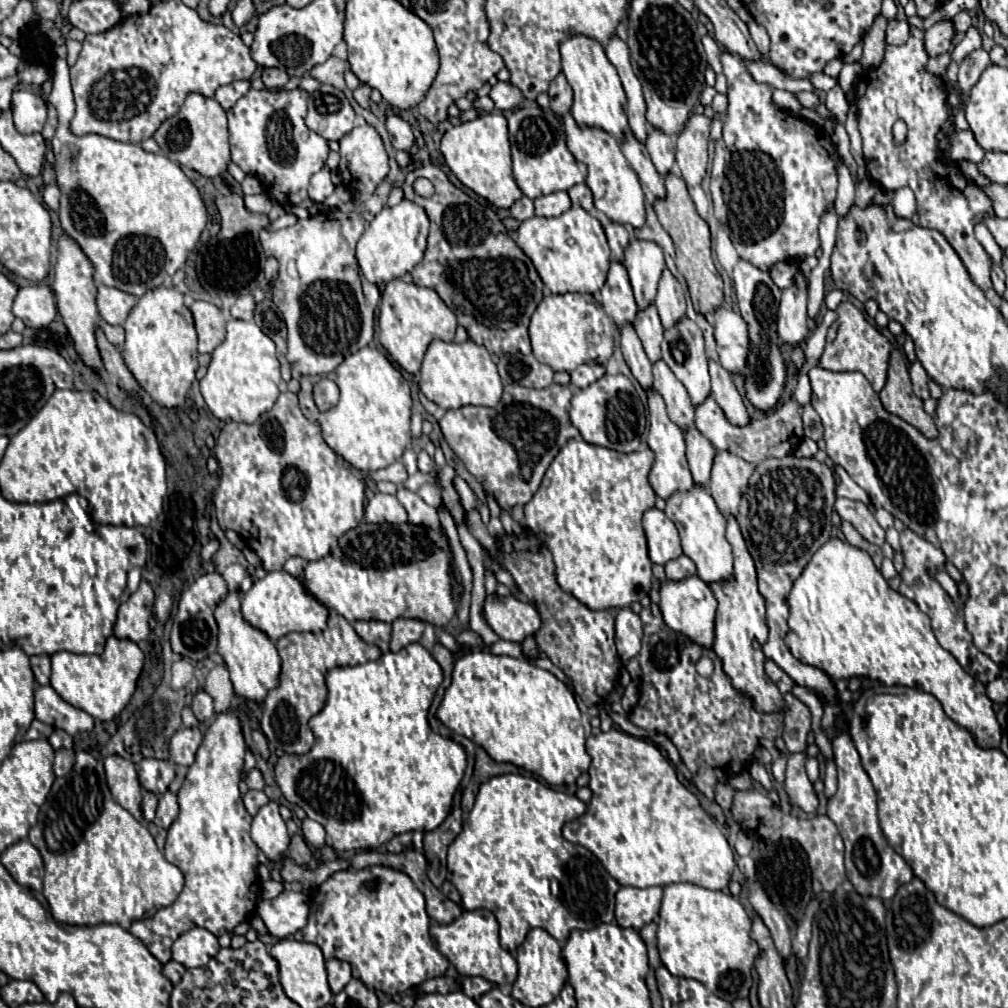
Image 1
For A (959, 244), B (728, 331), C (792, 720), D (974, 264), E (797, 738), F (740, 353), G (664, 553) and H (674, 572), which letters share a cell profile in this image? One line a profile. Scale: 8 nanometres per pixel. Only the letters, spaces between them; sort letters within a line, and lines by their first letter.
A D
B F
C E
G
H

